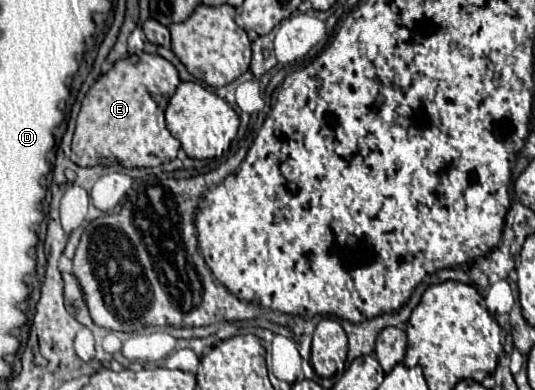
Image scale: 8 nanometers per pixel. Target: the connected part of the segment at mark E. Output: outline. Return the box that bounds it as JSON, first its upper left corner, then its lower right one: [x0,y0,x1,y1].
[70,52,180,168]

